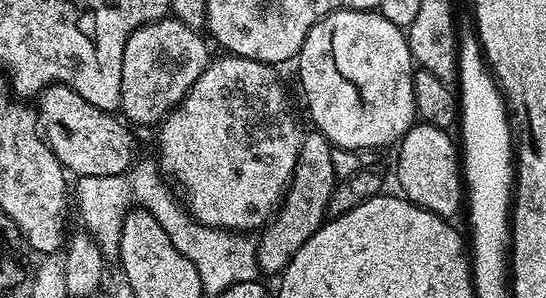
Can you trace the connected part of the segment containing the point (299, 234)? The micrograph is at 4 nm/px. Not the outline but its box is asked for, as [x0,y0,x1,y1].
[257,131,338,276]

